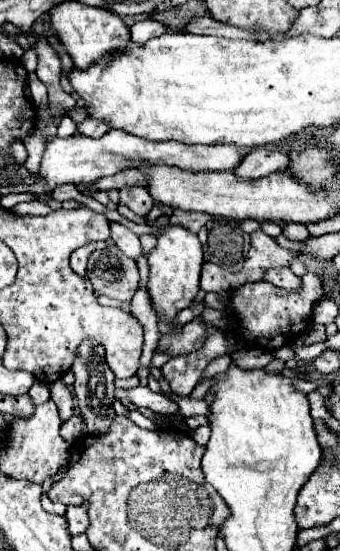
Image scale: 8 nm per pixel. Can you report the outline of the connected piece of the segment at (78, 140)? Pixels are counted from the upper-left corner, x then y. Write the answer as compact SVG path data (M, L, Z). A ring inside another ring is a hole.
M109 129L103 137L93 139L85 135L71 135L71 137L53 137L47 141L41 167L39 167L39 177L47 185L47 189L55 189L65 183L73 185L89 185L101 177L115 175L117 171L129 169L137 165L141 159L149 161L153 165L175 165L179 169L187 171L233 171L239 167L241 159L245 157L245 149L237 145L183 145L179 141L149 141L149 139L139 139L137 135L129 135L127 131L121 129Z

